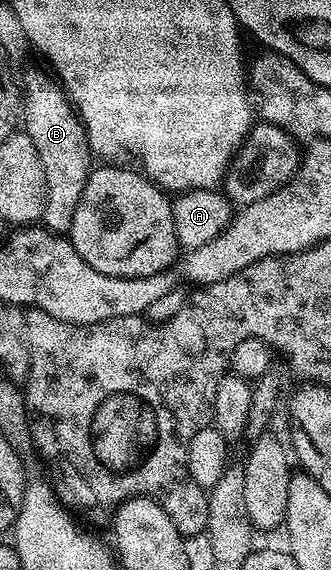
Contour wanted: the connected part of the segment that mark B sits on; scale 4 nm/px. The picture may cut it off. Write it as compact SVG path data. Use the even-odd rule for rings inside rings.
M31 71L27 75L25 110L21 119L27 122L25 134L33 141L37 157L41 157L41 169L45 169L42 226L52 233L70 232L77 201L81 201L81 189L85 189L85 181L93 170L93 152L87 131L66 92L49 75L47 77L39 71Z

